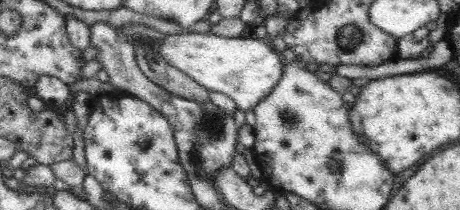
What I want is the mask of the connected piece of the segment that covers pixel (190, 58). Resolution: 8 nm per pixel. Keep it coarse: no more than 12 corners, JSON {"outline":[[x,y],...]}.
{"outline":[[169,34],[156,49],[254,111],[283,63],[268,39]]}

